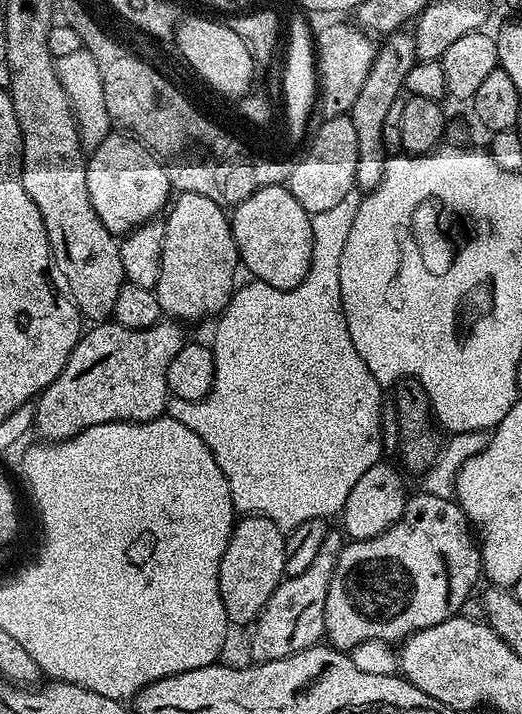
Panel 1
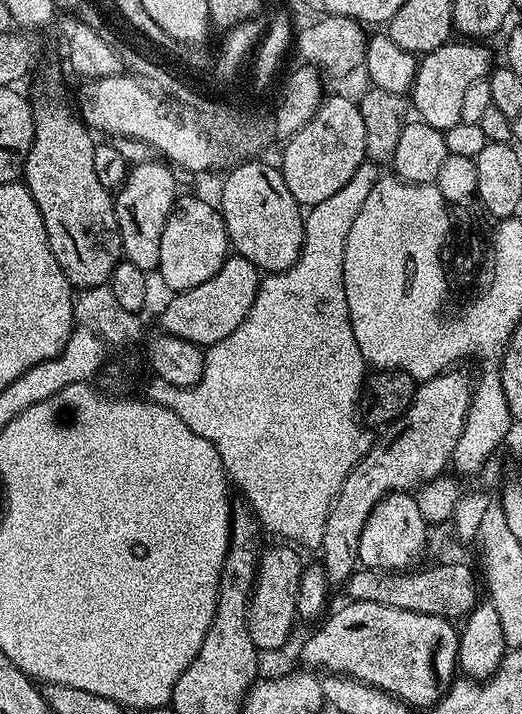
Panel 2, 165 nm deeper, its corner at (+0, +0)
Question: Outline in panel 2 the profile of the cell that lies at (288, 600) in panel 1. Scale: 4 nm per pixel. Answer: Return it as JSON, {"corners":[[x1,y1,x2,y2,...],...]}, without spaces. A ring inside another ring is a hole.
{"corners":[[460,370,441,372,423,381,417,387,412,405,398,419,387,425,381,440,377,439,367,454,346,474,342,490,330,506,326,526,322,534,322,563,328,575,329,585,343,585,358,568,360,555,358,542,362,538,362,526,370,518,370,510,389,492,407,492,430,483,449,467,454,446,464,429,464,423,472,401,473,377]]}

